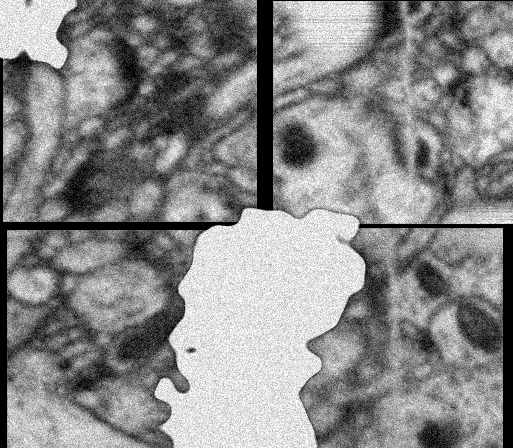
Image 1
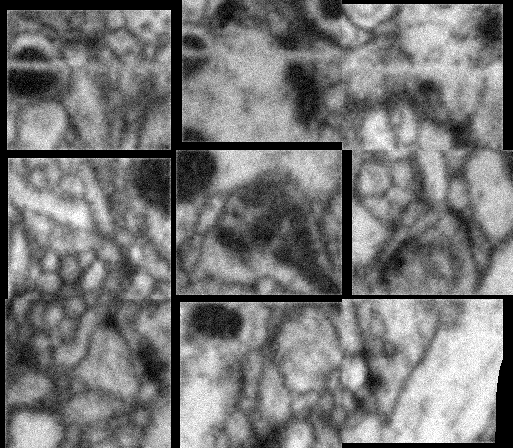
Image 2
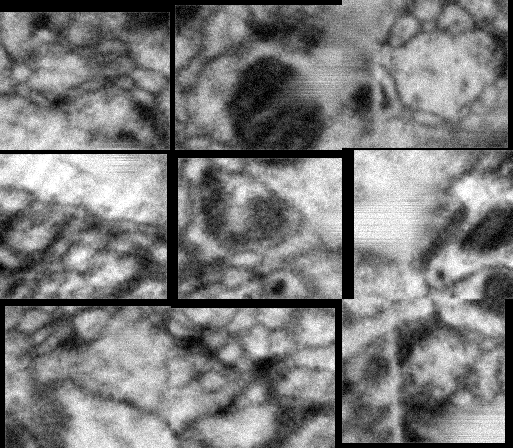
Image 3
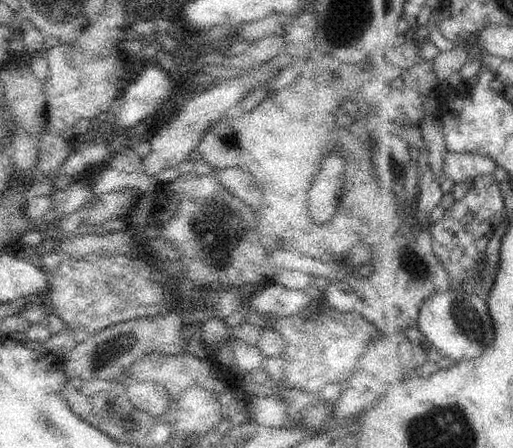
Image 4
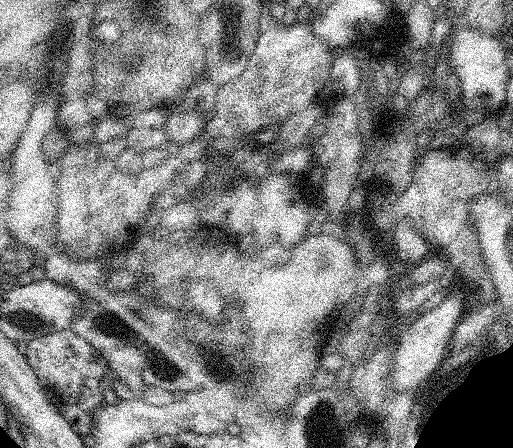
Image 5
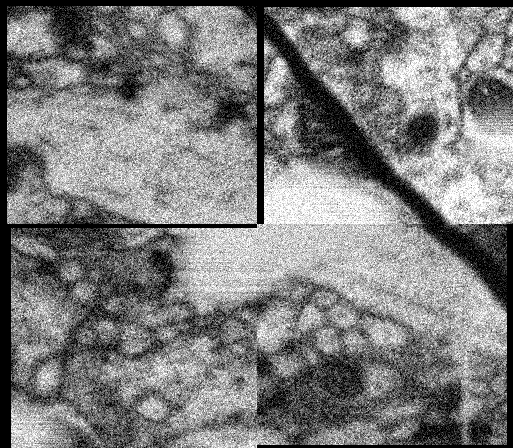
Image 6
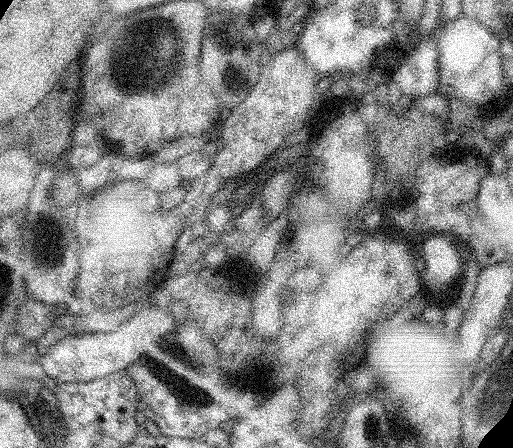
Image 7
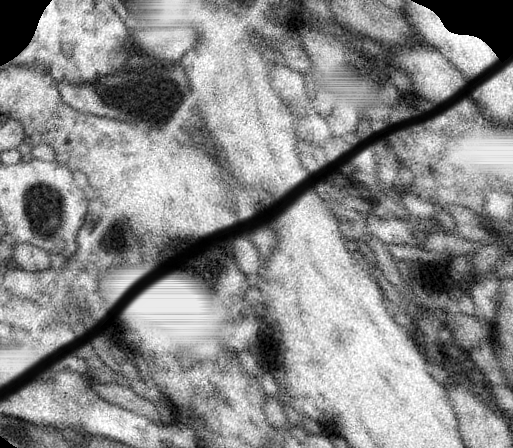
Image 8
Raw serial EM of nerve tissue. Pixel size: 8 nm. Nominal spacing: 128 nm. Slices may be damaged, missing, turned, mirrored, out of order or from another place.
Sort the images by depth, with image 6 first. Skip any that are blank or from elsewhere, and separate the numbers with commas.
6, 8, 3, 2, 1, 4, 5, 7

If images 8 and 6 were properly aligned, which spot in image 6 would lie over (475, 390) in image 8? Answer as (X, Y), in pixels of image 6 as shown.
(46, 219)

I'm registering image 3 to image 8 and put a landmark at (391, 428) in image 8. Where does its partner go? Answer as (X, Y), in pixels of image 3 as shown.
(12, 133)

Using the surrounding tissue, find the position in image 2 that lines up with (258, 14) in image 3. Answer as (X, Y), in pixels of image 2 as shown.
(81, 184)

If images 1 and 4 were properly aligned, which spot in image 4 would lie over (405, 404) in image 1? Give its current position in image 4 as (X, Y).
(403, 404)

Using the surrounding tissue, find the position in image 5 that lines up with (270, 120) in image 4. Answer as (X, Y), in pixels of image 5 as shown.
(297, 311)

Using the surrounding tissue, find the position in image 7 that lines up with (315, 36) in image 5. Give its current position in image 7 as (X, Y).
(313, 55)

